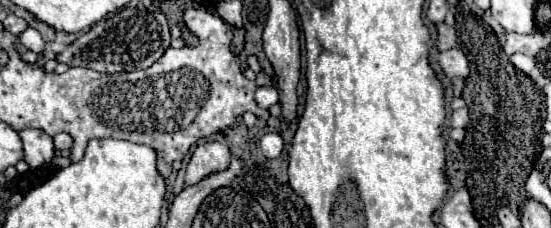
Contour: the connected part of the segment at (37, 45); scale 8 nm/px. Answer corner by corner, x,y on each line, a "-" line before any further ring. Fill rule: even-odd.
26,28
26,32
22,32
22,34
18,36
18,44
26,46
28,50
32,50
32,52
36,52
36,54
40,54
40,52
44,50
42,36
40,36
34,28

